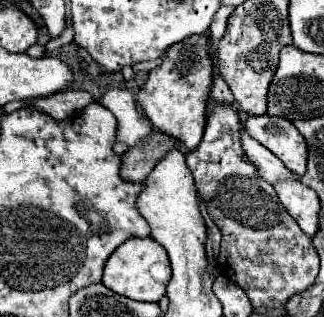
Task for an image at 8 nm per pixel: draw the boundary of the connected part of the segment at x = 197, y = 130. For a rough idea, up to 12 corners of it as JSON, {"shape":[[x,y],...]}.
{"shape":[[207,35],[169,47],[137,93],[153,127],[195,149],[213,61]]}

